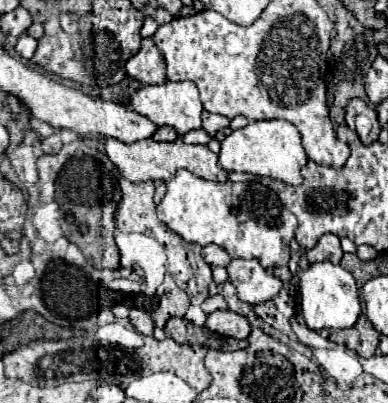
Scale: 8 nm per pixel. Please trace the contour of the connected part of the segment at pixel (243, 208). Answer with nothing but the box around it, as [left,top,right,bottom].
[156,169,298,269]

